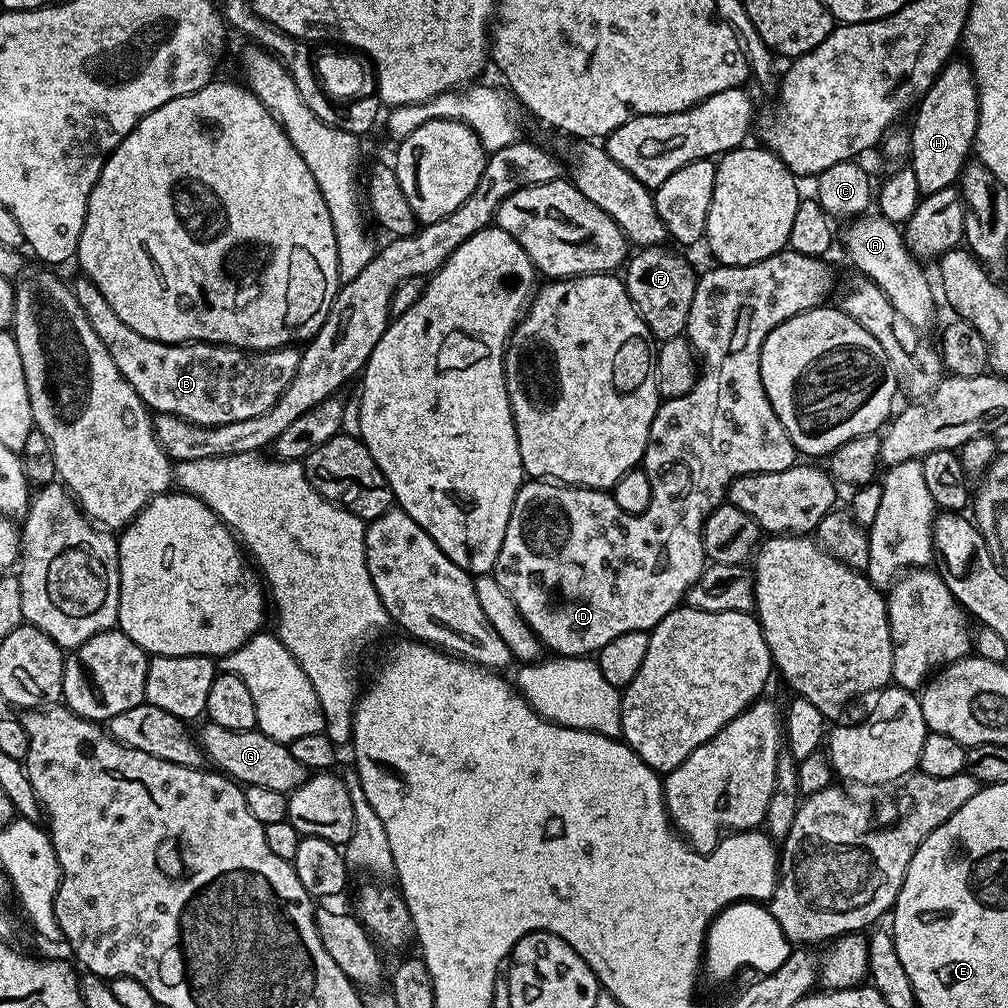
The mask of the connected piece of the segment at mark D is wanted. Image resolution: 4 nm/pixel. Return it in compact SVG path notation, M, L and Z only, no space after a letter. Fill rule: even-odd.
M785 250L766 258L762 262L753 264L734 264L731 266L712 266L709 272L700 272L694 290L694 302L690 302L690 314L686 325L686 339L692 345L698 360L699 368L696 384L685 396L673 396L665 399L658 411L654 422L650 426L648 445L644 451L642 467L647 472L652 483L652 497L650 506L642 514L626 514L626 510L618 510L618 502L607 491L598 488L577 488L571 484L549 482L543 478L532 478L520 485L518 494L514 498L514 506L510 510L510 522L506 526L506 538L502 538L502 550L498 550L494 575L498 586L510 594L514 606L526 618L526 622L534 630L534 634L540 639L541 645L548 648L549 653L556 656L582 656L591 657L599 653L606 642L618 638L618 634L630 634L631 632L651 633L653 628L666 618L687 597L690 586L698 582L698 578L706 567L704 543L702 542L702 530L706 518L719 504L725 503L728 487L740 476L749 476L759 472L781 472L787 468L793 468L798 462L798 453L790 434L786 434L786 426L774 414L774 406L770 406L770 398L766 398L766 390L762 386L762 374L760 373L760 355L762 346L770 334L782 322L794 318L799 312L808 312L812 308L821 307L824 300L832 292L836 284L836 276L828 265L827 259L819 256L807 256L791 250Z

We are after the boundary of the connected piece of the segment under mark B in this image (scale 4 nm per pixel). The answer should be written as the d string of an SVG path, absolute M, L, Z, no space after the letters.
M80 278L80 281L74 284L74 291L94 334L98 334L110 358L114 358L114 366L118 366L122 378L126 378L126 382L134 386L138 398L142 398L142 402L153 413L165 412L207 428L222 426L228 422L242 422L246 418L258 418L258 414L266 414L266 410L274 407L298 370L300 352L295 347L274 348L270 352L254 352L242 348L229 348L227 344L203 342L163 344L130 330L130 326L126 326L122 318L118 318L118 314L110 310L110 302L102 298L94 282Z

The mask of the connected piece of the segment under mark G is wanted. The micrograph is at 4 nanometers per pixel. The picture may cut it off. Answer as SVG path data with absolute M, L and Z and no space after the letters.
M205 723L205 728L198 732L198 743L205 757L210 761L213 769L219 770L225 776L236 781L241 786L267 786L269 790L278 790L285 794L291 794L295 788L302 786L308 779L310 773L302 766L302 762L294 759L294 754L290 754L288 745L279 744L274 738L270 738L264 732L253 730L243 732L242 730L226 730L226 726Z

